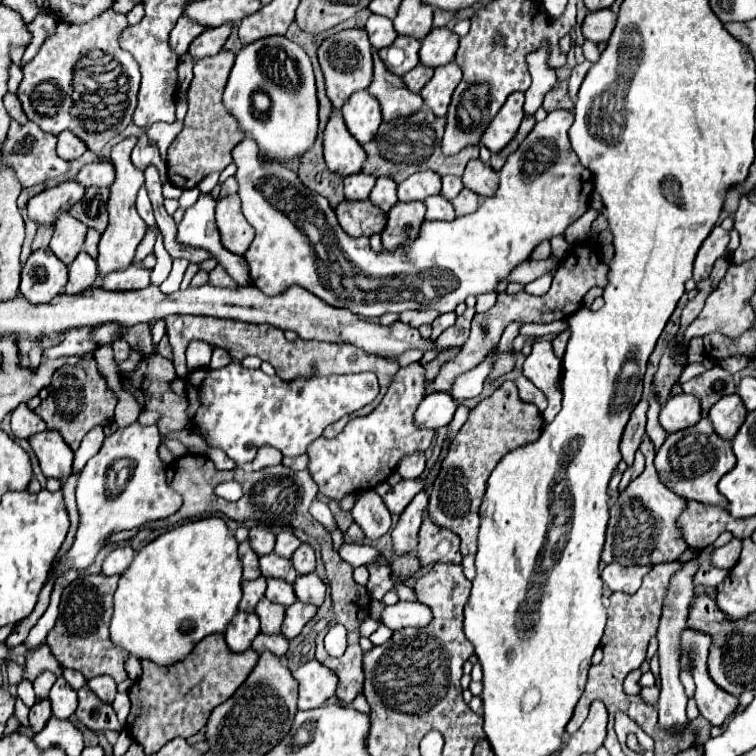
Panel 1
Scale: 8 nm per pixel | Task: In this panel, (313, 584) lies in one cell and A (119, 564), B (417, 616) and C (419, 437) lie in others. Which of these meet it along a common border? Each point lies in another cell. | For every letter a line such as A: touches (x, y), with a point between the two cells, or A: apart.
A: apart
B: apart
C: apart

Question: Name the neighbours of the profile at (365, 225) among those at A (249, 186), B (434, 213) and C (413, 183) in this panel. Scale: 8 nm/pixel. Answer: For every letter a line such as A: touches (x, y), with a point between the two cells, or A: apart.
A: touches (344, 230)
B: apart
C: apart

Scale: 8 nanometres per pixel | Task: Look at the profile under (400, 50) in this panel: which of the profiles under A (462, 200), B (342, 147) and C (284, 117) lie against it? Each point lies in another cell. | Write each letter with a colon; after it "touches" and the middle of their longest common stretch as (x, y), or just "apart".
A: apart
B: apart
C: apart

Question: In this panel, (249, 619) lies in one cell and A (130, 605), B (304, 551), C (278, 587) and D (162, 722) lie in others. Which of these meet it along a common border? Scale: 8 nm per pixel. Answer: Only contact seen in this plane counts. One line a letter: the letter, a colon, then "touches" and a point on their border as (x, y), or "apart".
A: touches (230, 621)
B: apart
C: apart
D: touches (230, 648)

